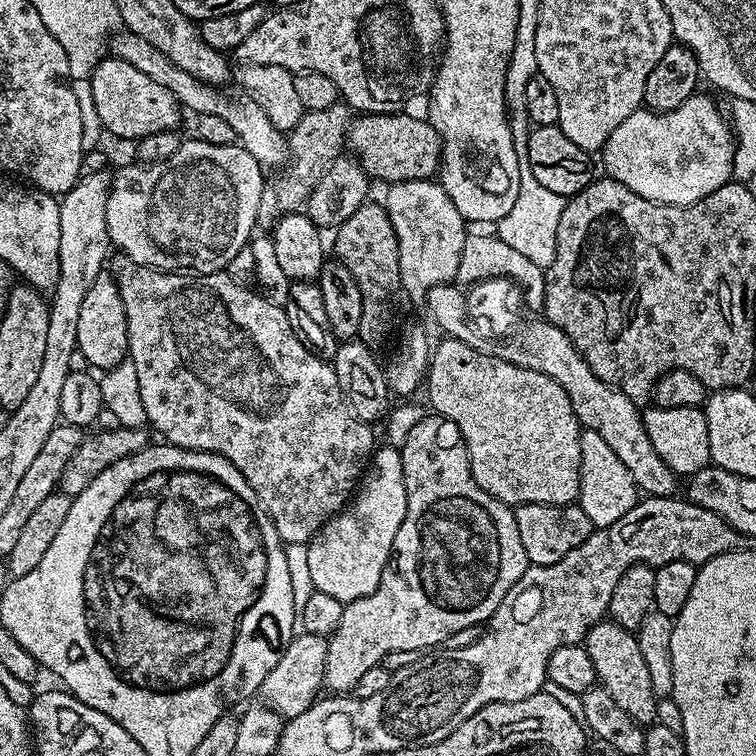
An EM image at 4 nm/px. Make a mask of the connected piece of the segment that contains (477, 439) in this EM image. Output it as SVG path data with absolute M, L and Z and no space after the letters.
M444 338L441 341L440 345L437 343L431 349L431 359L428 361L426 388L428 384L429 401L427 400L427 403L430 408L430 403L432 403L431 411L435 415L444 416L450 422L454 422L454 426L458 426L458 430L466 442L468 461L470 462L470 470L474 474L474 482L478 482L478 486L482 486L482 490L486 490L486 494L498 498L502 503L509 506L577 503L580 495L580 433L582 425L577 416L574 415L574 406L570 406L570 398L566 394L566 390L562 390L562 386L558 386L558 382L554 382L554 378L546 378L546 374L538 374L538 370L530 370L522 366L514 366L510 362L502 362L502 358L482 354L478 350L466 346L466 342L461 340Z

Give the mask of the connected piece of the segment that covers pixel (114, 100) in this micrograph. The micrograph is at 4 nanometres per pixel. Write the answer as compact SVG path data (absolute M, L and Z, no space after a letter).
M115 58L101 59L90 79L100 127L107 135L109 132L120 140L135 142L144 136L171 132L177 127L176 123L180 120L182 109L174 94L170 94L166 86L158 86L158 82L146 78L142 70L134 70L130 62L122 62Z

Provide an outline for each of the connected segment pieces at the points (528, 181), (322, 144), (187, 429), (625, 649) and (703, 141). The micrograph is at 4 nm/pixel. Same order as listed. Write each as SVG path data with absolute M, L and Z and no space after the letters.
M521 159L518 199L514 201L510 214L496 221L494 235L502 242L506 242L506 246L518 250L518 254L530 258L534 266L547 270L554 262L558 246L558 222L562 219L565 203L565 197L554 194L554 190L546 190L546 186L542 186L542 182L534 178L534 170L530 170L528 159Z
M333 102L325 109L305 111L304 117L287 133L288 155L290 159L283 165L281 176L267 181L262 190L262 198L256 215L256 228L271 230L283 216L299 212L307 205L308 196L316 184L326 174L328 167L340 157L346 148L346 137L354 119L347 104Z
M116 254L111 257L110 271L113 278L116 280L118 286L118 294L122 294L122 310L126 310L126 330L128 331L128 355L127 359L132 361L135 372L138 374L138 390L142 394L142 406L146 406L146 418L151 427L156 427L166 439L169 440L169 445L175 446L180 450L187 450L190 452L216 452L220 457L226 458L226 462L236 469L238 475L246 482L250 482L252 492L258 498L258 502L266 510L266 514L274 522L274 526L278 530L280 539L284 541L285 545L290 544L307 544L317 532L320 527L335 516L337 512L341 512L343 508L351 501L365 471L365 465L372 458L374 451L374 443L372 444L372 432L365 421L360 420L354 415L352 409L348 407L344 392L338 386L338 378L336 377L335 367L329 361L323 360L316 353L308 349L307 344L301 342L300 339L294 334L294 330L290 330L290 322L286 318L283 307L278 304L271 304L266 297L260 295L259 291L253 290L251 287L245 286L243 283L237 282L227 271L215 272L209 276L197 276L195 274L181 274L179 272L163 272L160 268L152 268L148 264L139 264L130 259L130 257L123 254Z
M605 618L588 631L586 647L590 654L590 662L594 662L596 679L599 687L606 690L641 726L648 726L656 719L658 697L654 686L650 686L650 670L646 670L646 658L642 658L642 646L637 633L631 628L623 628L615 624L611 618Z
M697 94L682 102L682 106L673 112L650 112L641 106L610 134L602 149L602 156L604 168L608 171L605 173L611 179L622 182L622 186L634 190L634 194L655 204L690 205L731 181L735 149L735 136L725 113L724 116L720 113L719 106L710 97Z

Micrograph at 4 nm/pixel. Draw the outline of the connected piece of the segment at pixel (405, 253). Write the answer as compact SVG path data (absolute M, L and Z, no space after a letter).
M435 179L402 182L391 185L387 191L388 197L383 197L382 203L388 210L388 217L398 238L400 286L414 299L423 301L434 286L451 284L456 280L458 262L462 262L462 250L469 237L469 233L464 232L466 221L462 218L462 214L458 214L458 210L454 210L454 202L450 202L450 194L446 194L444 187Z

